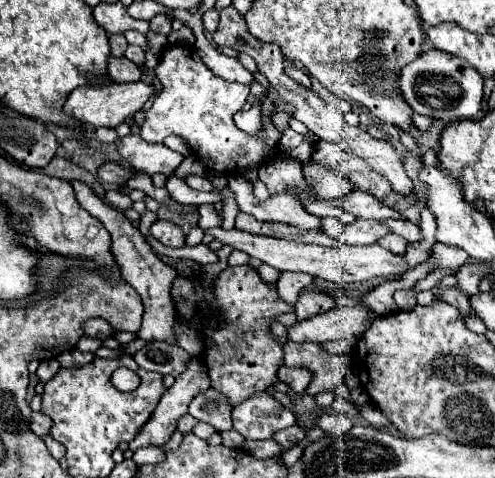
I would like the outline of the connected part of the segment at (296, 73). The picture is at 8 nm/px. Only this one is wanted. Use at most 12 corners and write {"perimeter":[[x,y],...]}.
{"perimeter":[[287,64],[285,72],[305,88],[311,88],[311,80],[305,70],[295,64]]}

